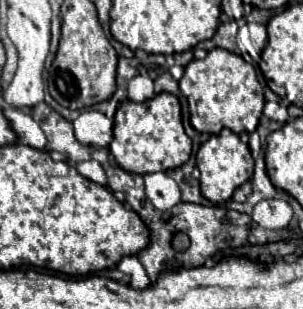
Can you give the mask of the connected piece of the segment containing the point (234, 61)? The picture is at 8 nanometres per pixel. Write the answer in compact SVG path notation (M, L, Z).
M223 48L211 50L203 60L191 60L185 66L183 78L179 80L179 88L189 102L193 128L207 134L217 134L221 128L229 128L235 134L255 132L266 102L255 68L247 64L239 54Z

